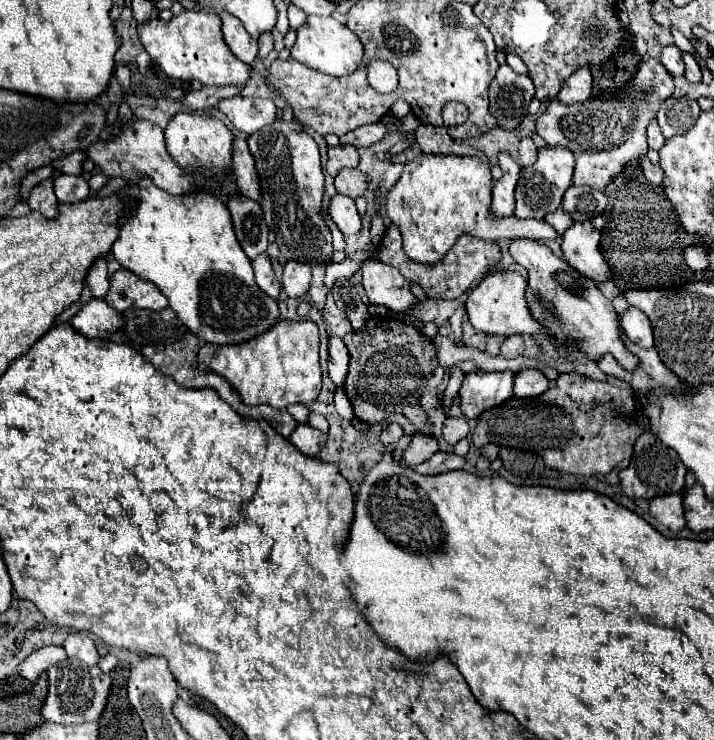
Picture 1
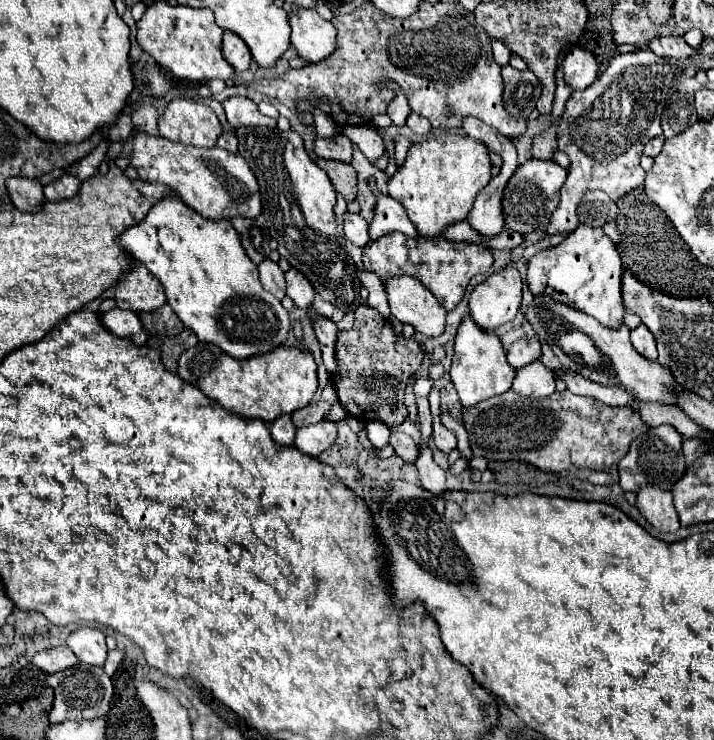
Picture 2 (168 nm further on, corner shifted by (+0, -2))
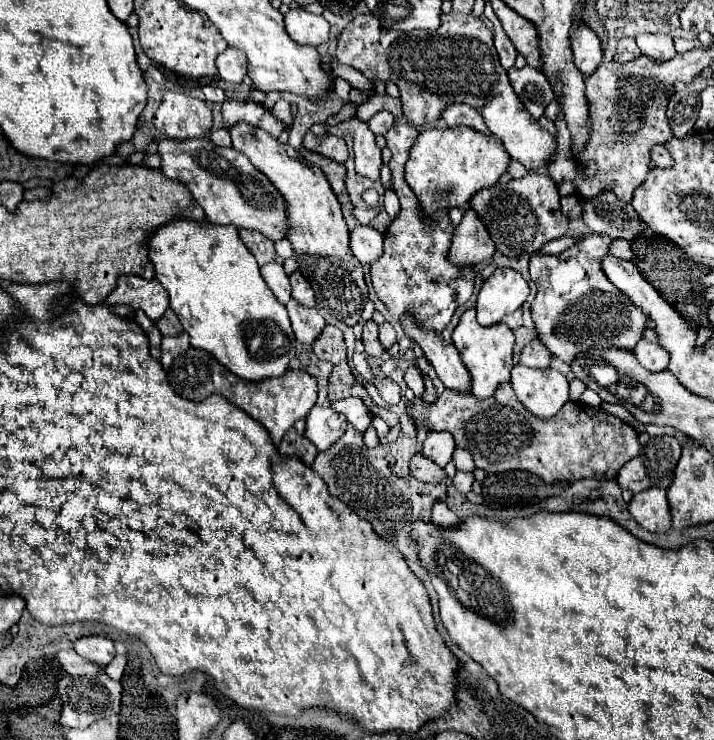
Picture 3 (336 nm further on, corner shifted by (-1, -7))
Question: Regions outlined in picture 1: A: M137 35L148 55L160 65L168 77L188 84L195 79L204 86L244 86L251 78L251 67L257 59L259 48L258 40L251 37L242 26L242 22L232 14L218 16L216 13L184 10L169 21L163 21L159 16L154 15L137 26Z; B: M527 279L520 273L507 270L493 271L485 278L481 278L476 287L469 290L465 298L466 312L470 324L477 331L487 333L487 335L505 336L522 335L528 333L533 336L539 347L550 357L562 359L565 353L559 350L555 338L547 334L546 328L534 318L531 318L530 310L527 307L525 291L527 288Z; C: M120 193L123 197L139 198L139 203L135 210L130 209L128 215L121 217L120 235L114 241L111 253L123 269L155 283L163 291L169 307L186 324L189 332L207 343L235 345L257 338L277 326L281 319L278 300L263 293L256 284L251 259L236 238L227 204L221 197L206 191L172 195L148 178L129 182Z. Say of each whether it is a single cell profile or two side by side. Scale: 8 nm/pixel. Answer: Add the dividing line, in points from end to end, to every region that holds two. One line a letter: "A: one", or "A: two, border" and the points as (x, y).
A: two, border (219, 15), (223, 41), (238, 58), (251, 66)
B: one
C: one

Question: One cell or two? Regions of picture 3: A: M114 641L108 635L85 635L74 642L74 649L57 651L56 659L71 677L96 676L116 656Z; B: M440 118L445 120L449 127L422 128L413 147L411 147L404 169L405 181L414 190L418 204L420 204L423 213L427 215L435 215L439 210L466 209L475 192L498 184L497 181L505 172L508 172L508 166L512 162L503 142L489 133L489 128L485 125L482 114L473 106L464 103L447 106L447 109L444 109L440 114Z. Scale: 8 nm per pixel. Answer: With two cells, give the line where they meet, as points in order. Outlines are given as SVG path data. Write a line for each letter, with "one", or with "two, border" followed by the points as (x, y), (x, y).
A: two, border (74, 648), (87, 660), (103, 667)
B: two, border (449, 127), (467, 126), (483, 133), (489, 133)

